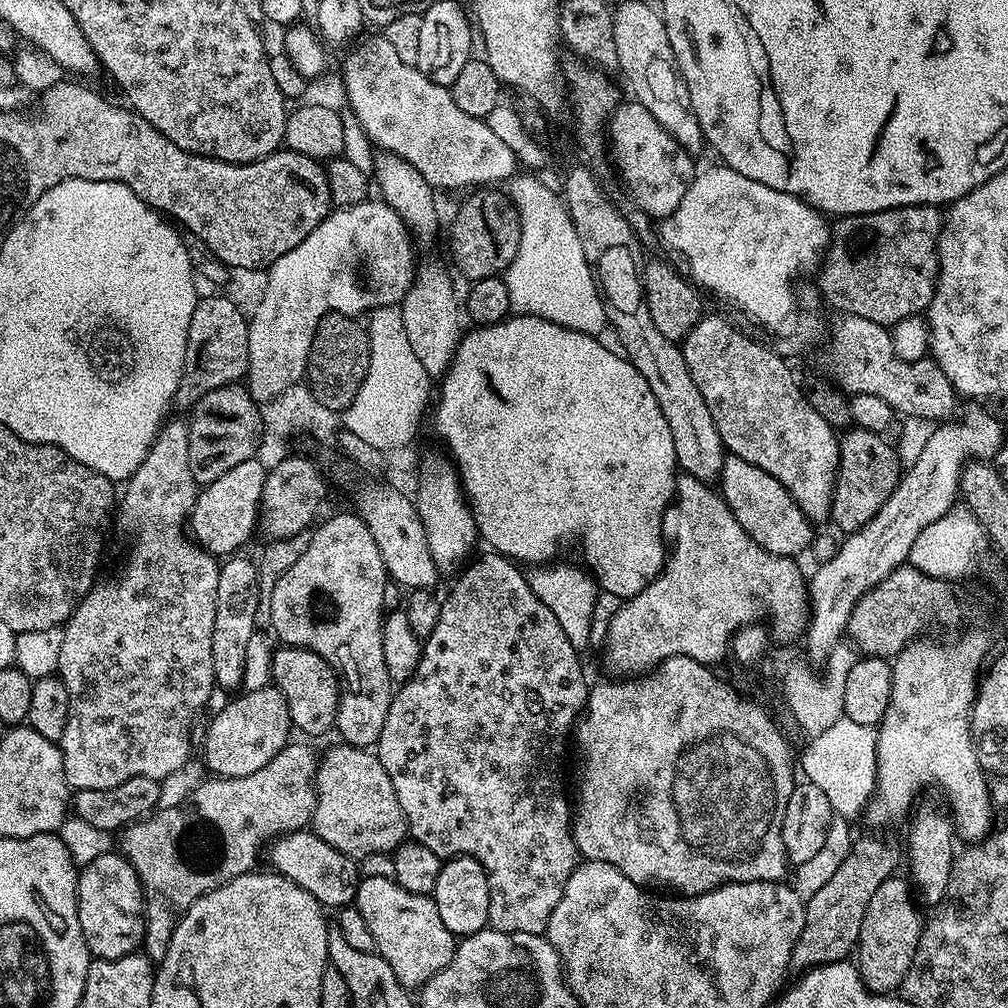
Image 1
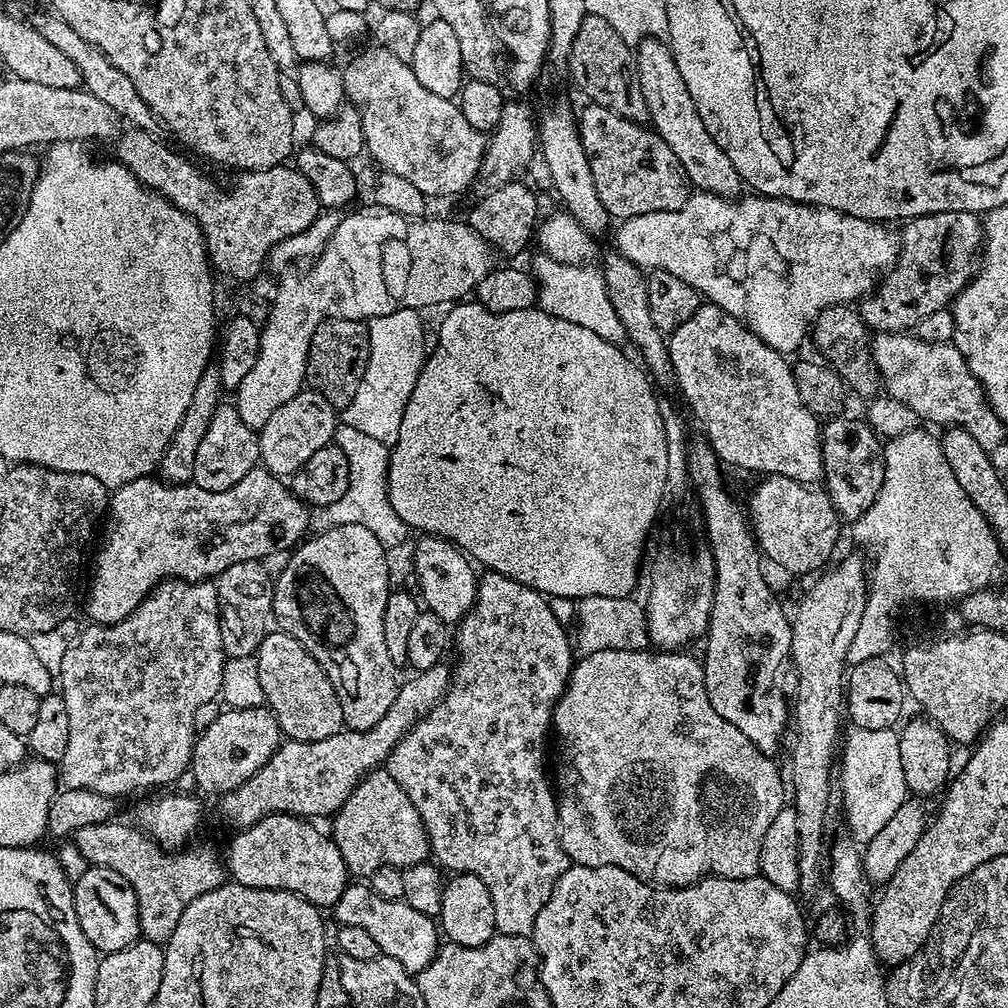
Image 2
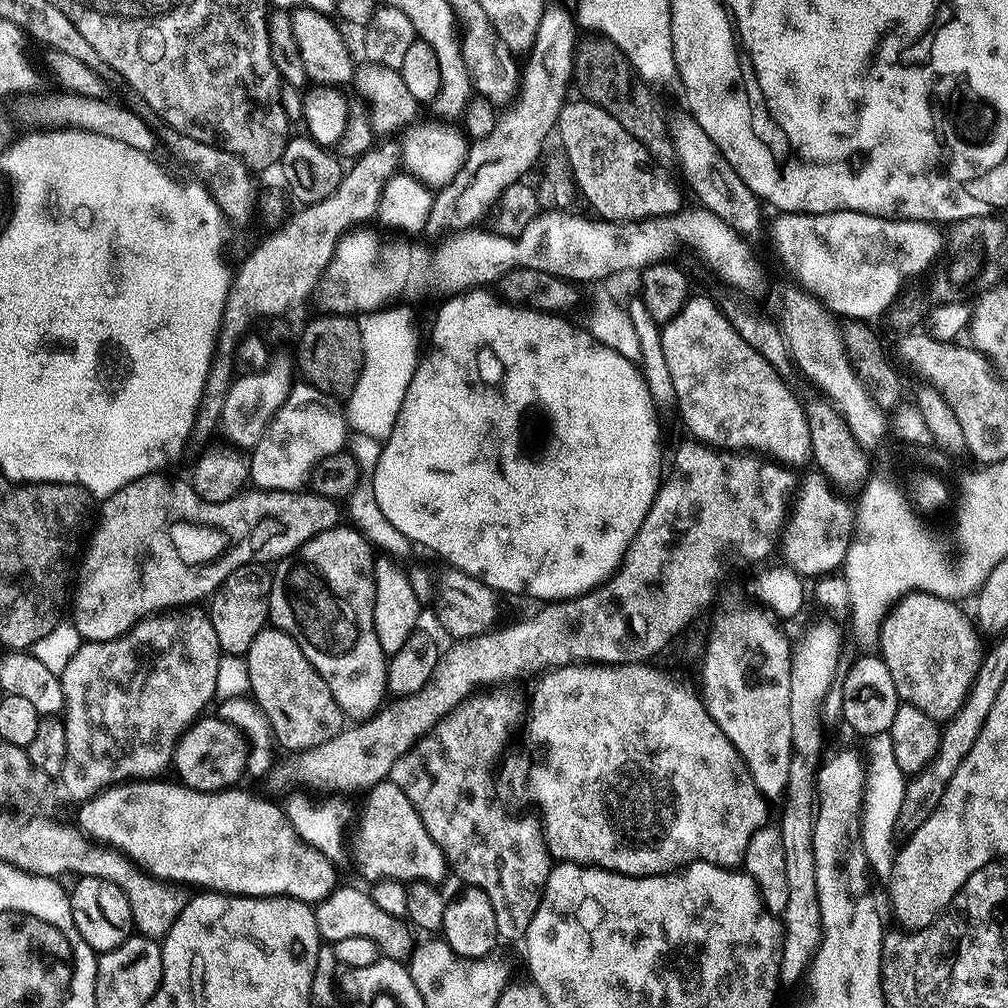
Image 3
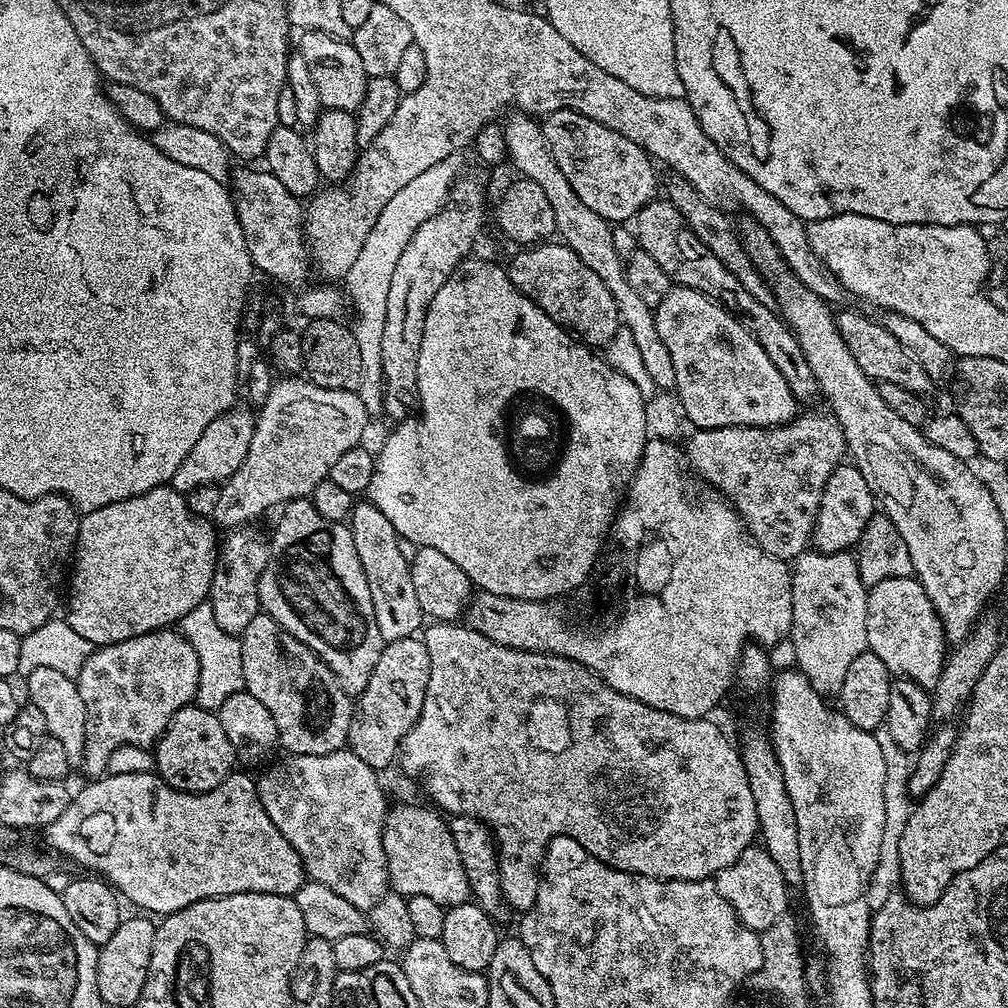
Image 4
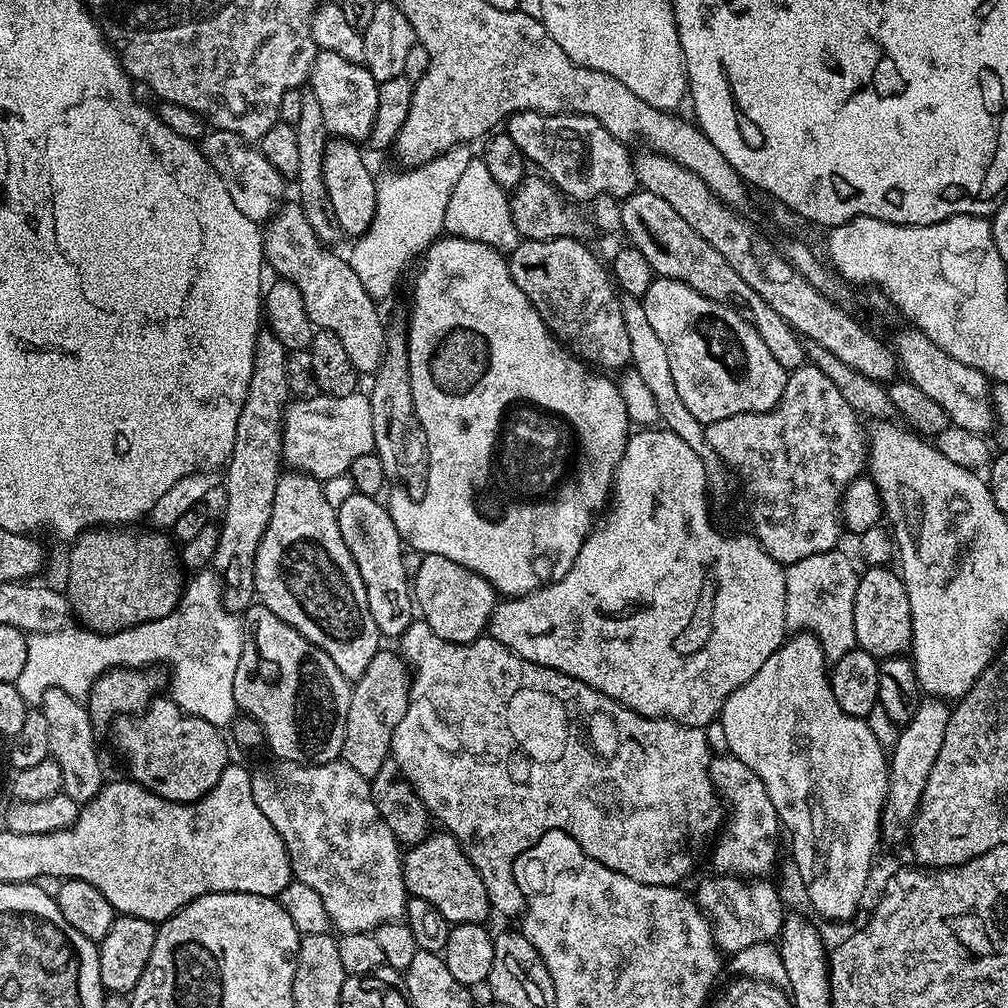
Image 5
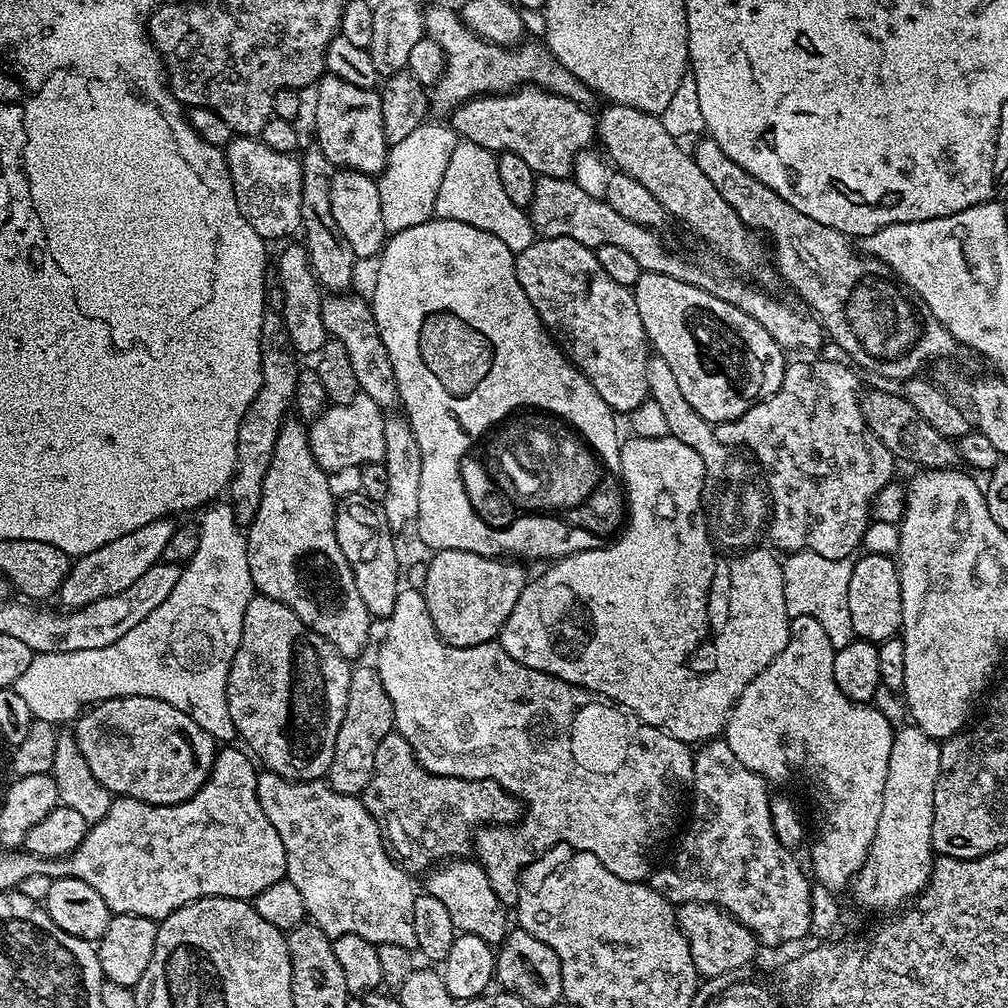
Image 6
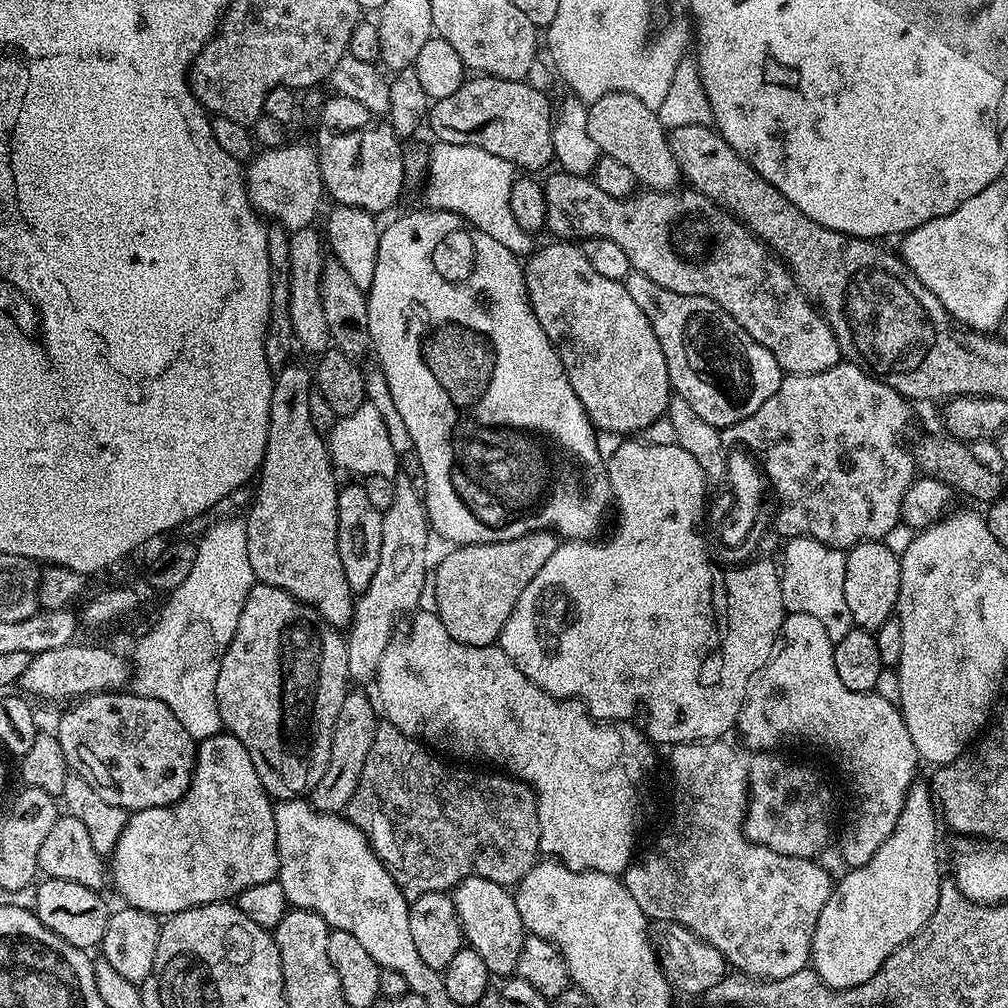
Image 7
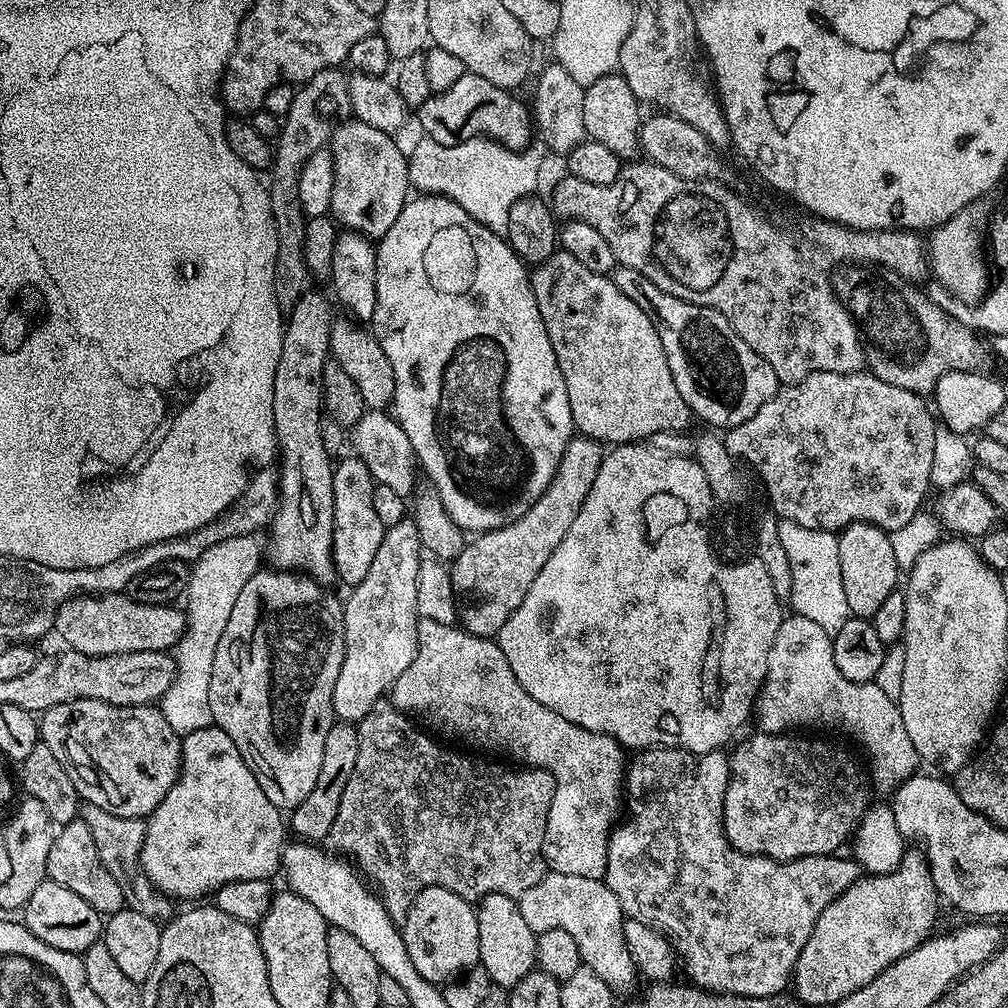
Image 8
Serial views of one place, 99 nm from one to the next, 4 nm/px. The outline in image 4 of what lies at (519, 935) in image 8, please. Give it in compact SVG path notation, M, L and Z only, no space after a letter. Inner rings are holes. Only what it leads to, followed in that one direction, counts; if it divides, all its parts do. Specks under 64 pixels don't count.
M393 803L387 809L382 846L386 850L388 883L391 891L402 897L425 896L447 910L469 903L472 891L462 866L462 858L458 854L458 846L454 846L448 820L439 811L428 808Z

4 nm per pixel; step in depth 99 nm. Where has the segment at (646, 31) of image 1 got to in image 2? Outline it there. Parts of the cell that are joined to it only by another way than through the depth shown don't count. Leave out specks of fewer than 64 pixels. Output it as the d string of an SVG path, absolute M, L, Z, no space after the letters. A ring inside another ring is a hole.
M649 38L635 45L634 55L642 98L646 98L648 107L648 120L662 142L666 142L666 146L674 150L678 162L682 162L689 185L701 192L713 192L715 196L739 197L742 181L738 170L734 170L734 162L726 158L722 146L718 146L718 142L710 138L702 118L698 118L698 106L694 106L690 90L686 90L686 82L682 82L682 74L678 74L671 47L663 39Z

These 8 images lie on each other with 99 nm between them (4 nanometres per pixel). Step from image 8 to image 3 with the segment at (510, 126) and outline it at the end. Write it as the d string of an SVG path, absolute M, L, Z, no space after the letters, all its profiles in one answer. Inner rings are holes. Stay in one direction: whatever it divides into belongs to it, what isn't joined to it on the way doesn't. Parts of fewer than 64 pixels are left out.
M583 98L569 99L560 109L554 132L557 137L560 135L560 144L564 147L562 156L572 173L579 195L596 211L593 213L599 219L613 222L651 220L674 216L681 211L680 192L664 173L667 171L657 165L651 154L638 142L638 138L622 130L618 118L610 118L610 114L606 114L606 110L602 110L597 104L591 104Z

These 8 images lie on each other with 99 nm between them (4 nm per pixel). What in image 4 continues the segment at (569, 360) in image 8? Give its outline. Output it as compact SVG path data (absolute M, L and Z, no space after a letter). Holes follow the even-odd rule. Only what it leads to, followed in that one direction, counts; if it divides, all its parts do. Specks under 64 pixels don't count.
M541 242L535 246L525 247L509 264L506 264L506 271L510 282L526 298L530 298L539 308L543 310L558 326L562 326L567 332L572 333L582 344L587 344L593 350L603 349L620 331L622 325L620 322L620 311L616 305L614 294L606 290L606 282L574 254L574 250L563 242Z

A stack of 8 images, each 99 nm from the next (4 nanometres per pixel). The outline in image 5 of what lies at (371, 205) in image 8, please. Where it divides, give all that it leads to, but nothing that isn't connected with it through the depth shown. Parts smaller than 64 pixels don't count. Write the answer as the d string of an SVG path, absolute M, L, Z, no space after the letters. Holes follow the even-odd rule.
M317 51L312 63L310 91L318 98L318 106L322 106L322 119L326 121L329 137L367 141L378 110L379 84L363 63L350 62L342 54Z

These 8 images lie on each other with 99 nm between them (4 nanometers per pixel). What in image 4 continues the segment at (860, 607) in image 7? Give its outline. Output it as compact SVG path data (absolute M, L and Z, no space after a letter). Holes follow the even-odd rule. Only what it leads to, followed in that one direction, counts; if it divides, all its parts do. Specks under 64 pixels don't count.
M915 575L886 578L868 588L866 638L868 639L868 651L873 652L878 658L882 658L882 666L886 666L886 670L893 677L913 680L918 686L929 690L935 688L940 678L940 672L944 669L946 637L942 622L936 616L936 607L922 590Z

